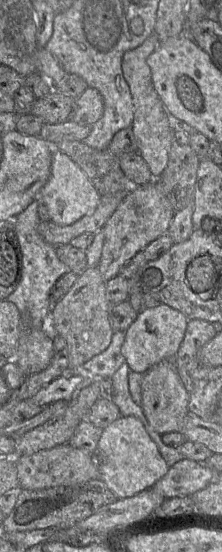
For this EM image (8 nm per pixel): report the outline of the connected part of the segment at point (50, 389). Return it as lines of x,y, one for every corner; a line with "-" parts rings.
62,375
42,387
32,398
35,404
47,406
57,401
69,401
81,388
99,379
84,379
80,375

